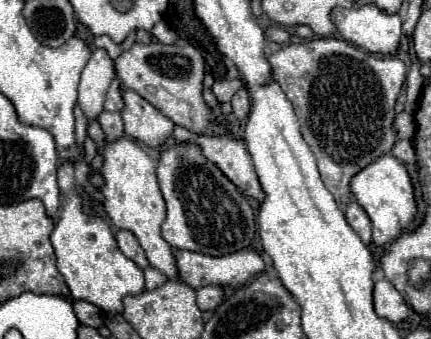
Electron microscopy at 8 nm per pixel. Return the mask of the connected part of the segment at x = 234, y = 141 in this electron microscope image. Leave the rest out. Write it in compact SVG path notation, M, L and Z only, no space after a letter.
M175 126L173 138L177 142L195 142L201 148L201 154L213 162L243 194L261 202L265 194L257 180L251 156L245 148L245 142L237 136L205 136L195 134L183 126Z

